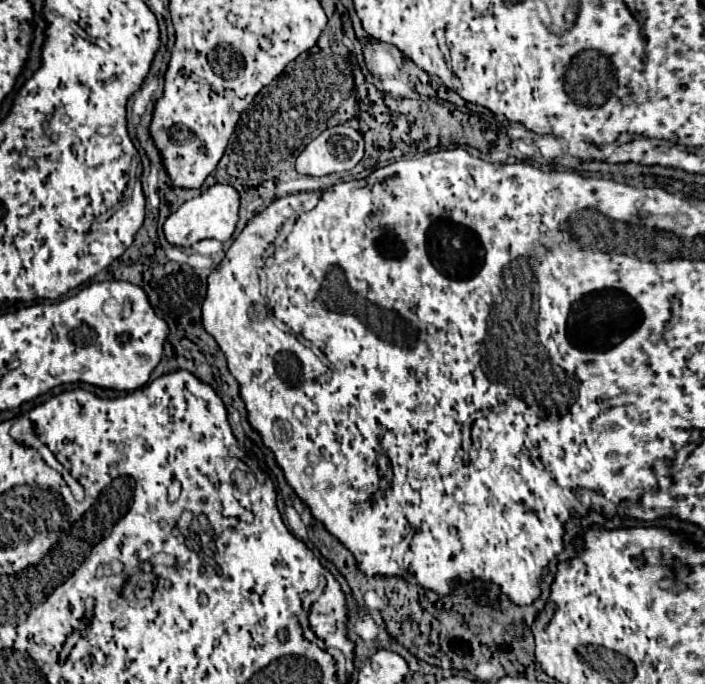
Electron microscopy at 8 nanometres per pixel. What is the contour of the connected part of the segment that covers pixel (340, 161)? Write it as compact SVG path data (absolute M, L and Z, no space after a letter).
M335 126L319 134L299 154L295 166L305 176L347 172L363 158L363 136L347 126Z

